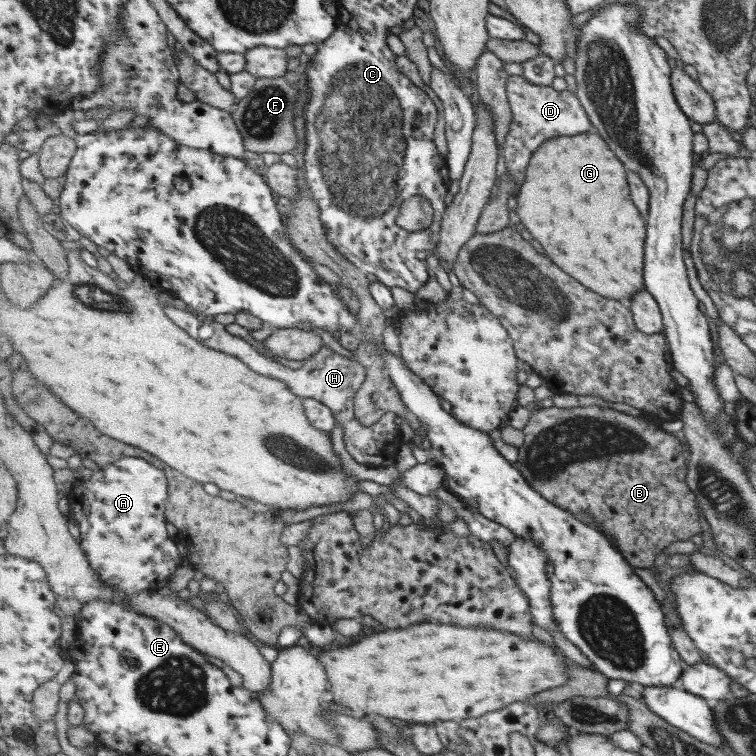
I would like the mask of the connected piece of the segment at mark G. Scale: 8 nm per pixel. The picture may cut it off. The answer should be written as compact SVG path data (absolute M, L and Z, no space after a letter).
M563 136L545 142L535 152L533 164L527 170L527 182L521 188L519 210L515 210L514 216L517 214L521 216L527 230L533 232L533 236L543 244L551 260L559 268L567 270L567 274L571 274L573 278L579 278L579 282L583 282L585 286L591 286L591 290L597 294L628 304L635 294L646 288L643 258L647 222L631 200L627 170L623 162L615 156L603 136Z

